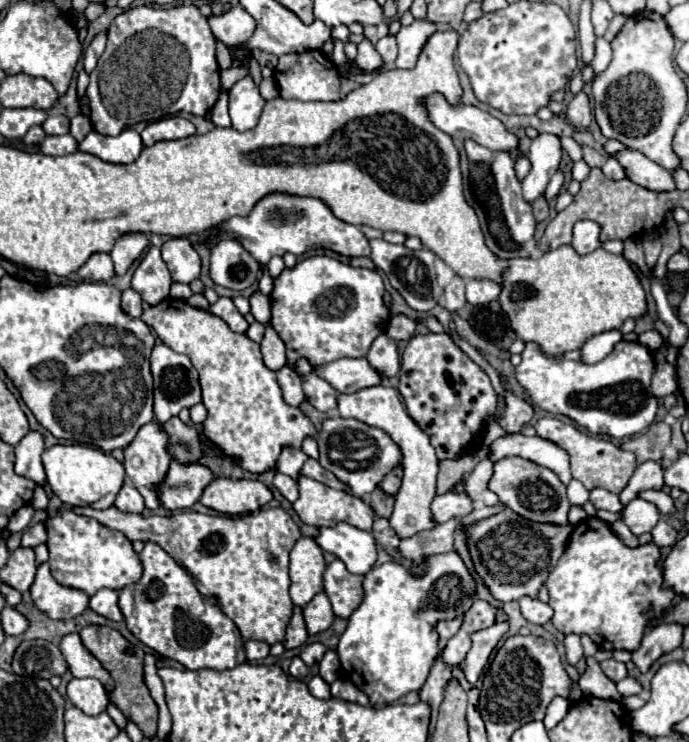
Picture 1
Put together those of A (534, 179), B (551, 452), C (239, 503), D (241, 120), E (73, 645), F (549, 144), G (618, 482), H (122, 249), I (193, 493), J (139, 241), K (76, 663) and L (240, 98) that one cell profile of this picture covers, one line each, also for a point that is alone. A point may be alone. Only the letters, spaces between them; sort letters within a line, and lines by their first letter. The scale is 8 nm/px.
A F
B
C
D L
E K
G
H J
I

